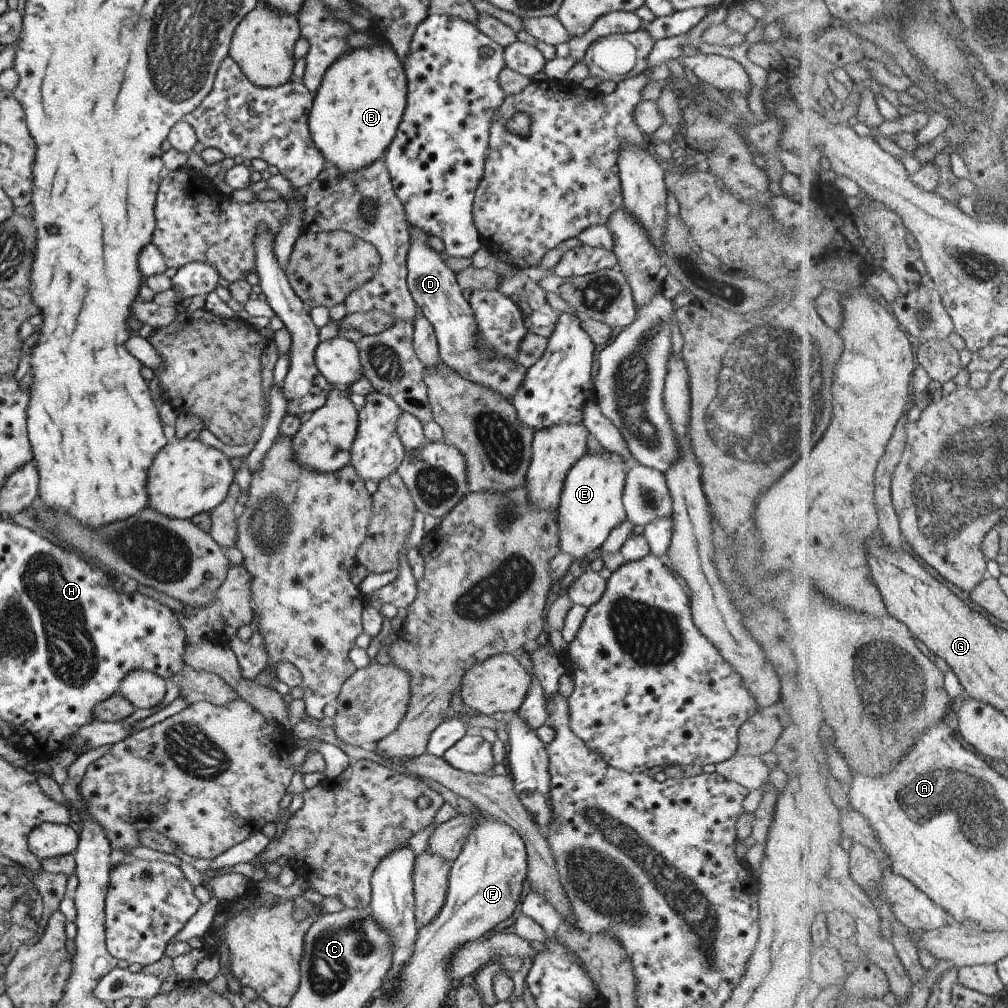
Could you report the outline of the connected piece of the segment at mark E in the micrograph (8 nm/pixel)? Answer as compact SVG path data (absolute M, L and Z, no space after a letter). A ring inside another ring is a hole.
M603 447L596 453L585 452L572 464L556 508L560 552L579 560L587 552L600 548L611 530L626 519L621 497L627 468L618 454Z

